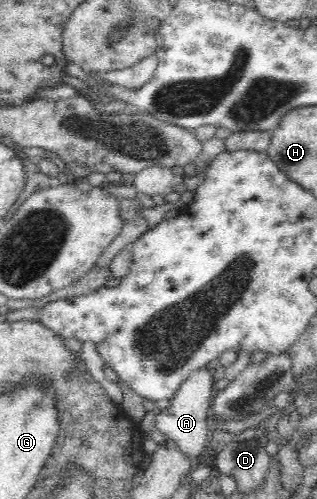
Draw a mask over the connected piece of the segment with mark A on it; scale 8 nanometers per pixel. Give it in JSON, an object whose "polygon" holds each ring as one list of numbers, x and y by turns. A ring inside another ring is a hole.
{"polygon":[[202,368,189,375,179,386,175,395,171,398,172,402,166,409,164,408,159,414,150,415,151,424,165,434,168,439,175,442,175,446,187,456,195,466,197,457,203,453,208,446,207,439,209,435,209,405,216,391,213,381,211,380,212,371]]}

